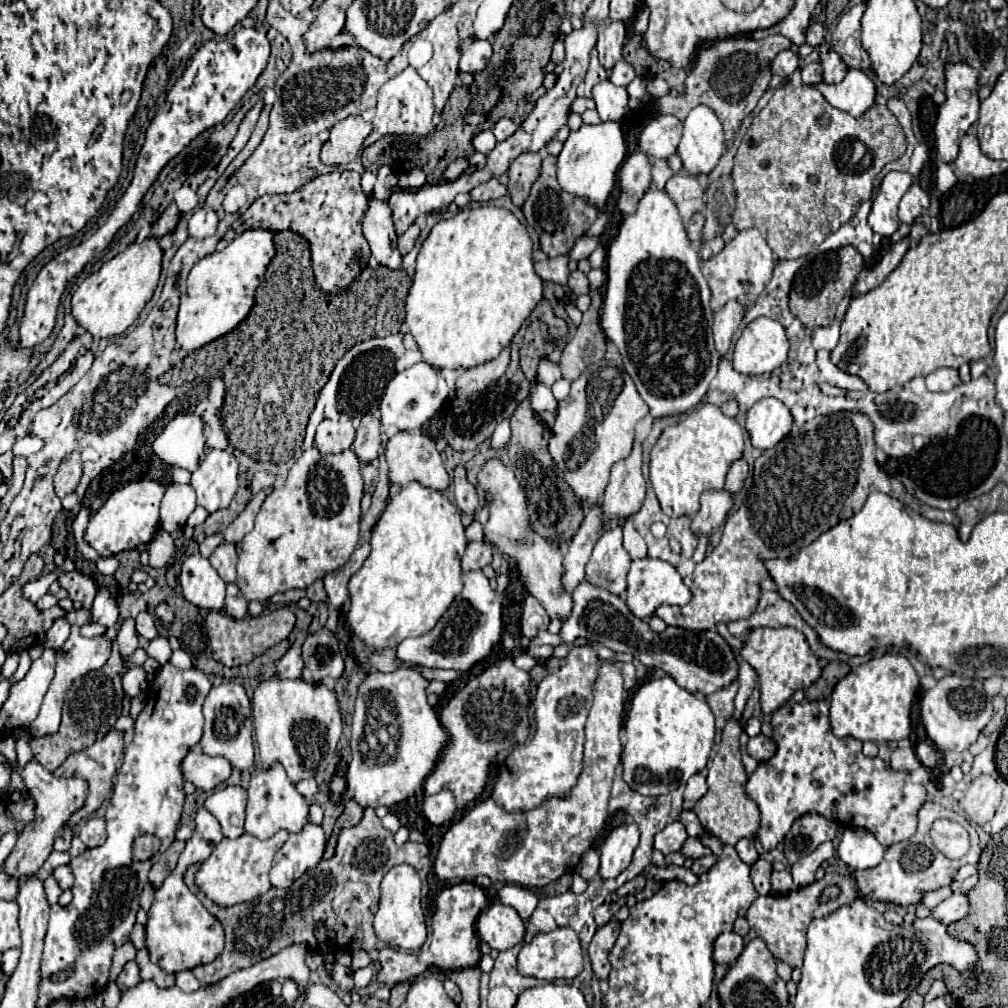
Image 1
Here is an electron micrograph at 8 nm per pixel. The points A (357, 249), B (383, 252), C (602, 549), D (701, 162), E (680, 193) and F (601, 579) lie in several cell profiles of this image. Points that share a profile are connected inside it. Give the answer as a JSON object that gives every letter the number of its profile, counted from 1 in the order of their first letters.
{"A":1,"B":2,"C":3,"D":4,"E":5,"F":3}

